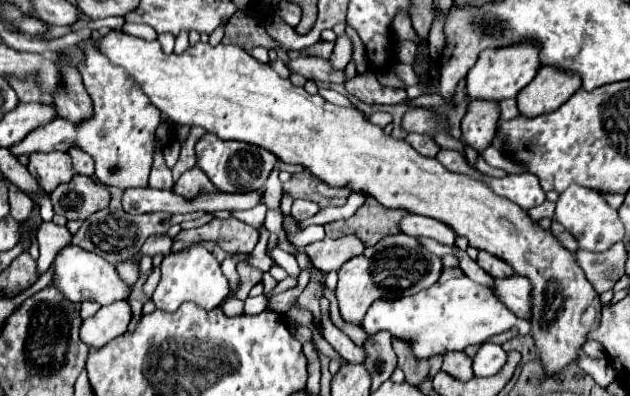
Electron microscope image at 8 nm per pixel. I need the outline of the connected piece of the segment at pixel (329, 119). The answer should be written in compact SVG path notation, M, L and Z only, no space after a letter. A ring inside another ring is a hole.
M120 30L110 32L106 38L98 40L98 48L110 58L112 64L122 66L142 88L142 92L150 98L150 102L158 108L164 108L164 114L172 118L174 124L186 126L202 126L208 132L218 134L222 140L242 140L248 144L256 144L276 154L280 162L286 164L302 164L312 176L326 182L332 188L350 186L352 192L362 192L366 196L376 198L382 206L394 210L406 210L410 214L428 216L448 224L456 236L464 236L468 244L476 250L490 252L500 260L508 262L518 276L526 276L534 286L534 306L532 306L532 336L540 350L540 358L544 370L548 374L558 372L570 362L576 362L582 344L586 342L586 334L596 328L600 316L600 300L592 284L586 280L582 268L578 266L572 252L568 252L550 230L540 228L526 210L510 200L504 200L488 188L482 180L470 178L466 174L456 174L446 170L436 158L420 156L408 142L386 134L380 126L372 124L368 116L364 116L356 108L340 108L326 102L320 94L308 94L304 88L294 86L288 78L280 78L268 64L260 64L246 50L238 46L218 44L212 48L210 44L198 42L190 46L184 54L166 56L160 48L160 42L146 42L134 36L128 36ZM588 310L596 312L596 318L588 318Z

